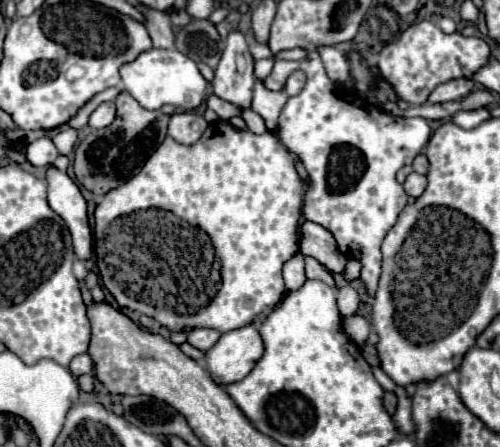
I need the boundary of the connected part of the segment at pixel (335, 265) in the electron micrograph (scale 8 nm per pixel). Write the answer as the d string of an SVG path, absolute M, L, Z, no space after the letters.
M304 221L300 227L300 251L304 255L314 257L316 261L320 261L330 273L342 273L344 265L346 265L346 257L342 257L332 233L328 229L324 229L318 223L312 221Z

